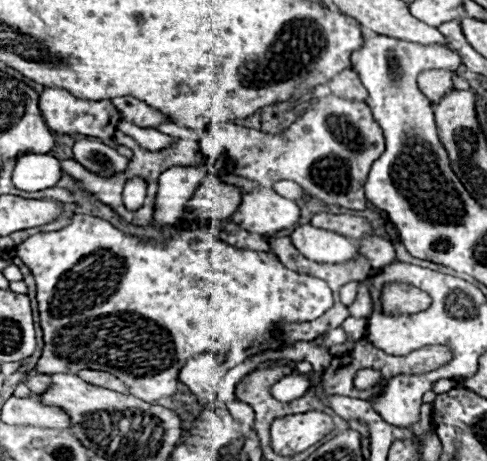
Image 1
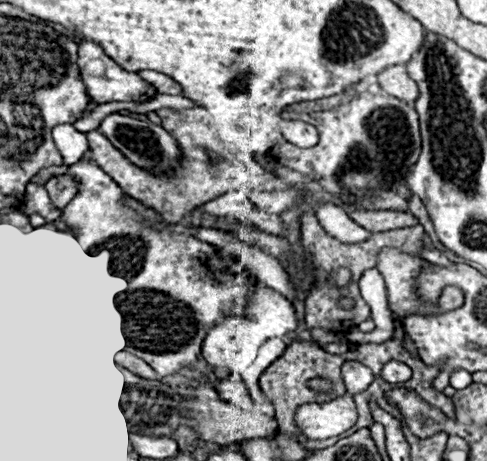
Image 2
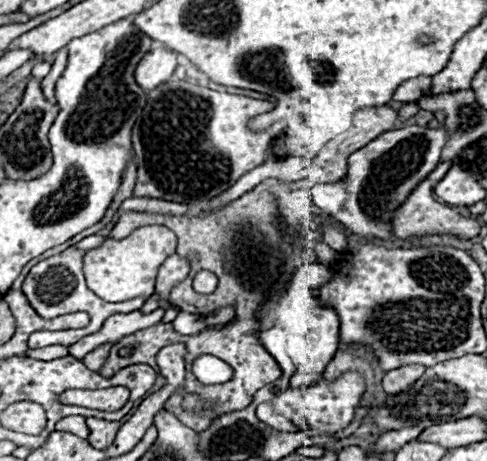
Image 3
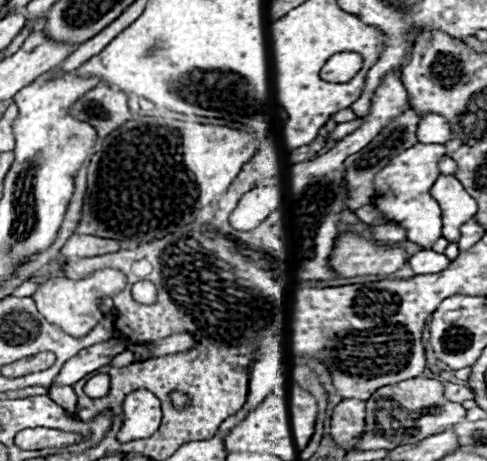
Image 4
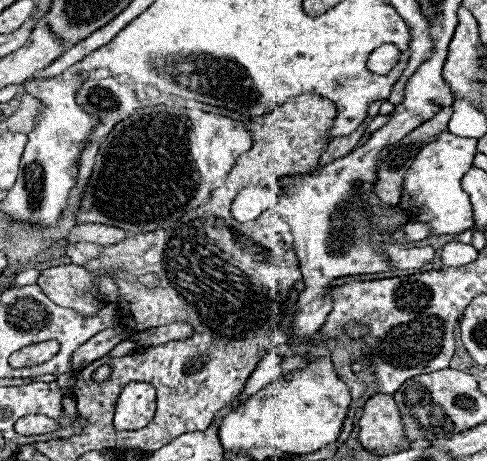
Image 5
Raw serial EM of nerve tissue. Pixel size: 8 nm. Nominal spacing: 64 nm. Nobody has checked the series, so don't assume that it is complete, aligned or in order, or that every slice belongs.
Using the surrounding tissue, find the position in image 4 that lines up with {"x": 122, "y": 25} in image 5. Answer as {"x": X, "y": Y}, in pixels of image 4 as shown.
{"x": 111, "y": 36}

